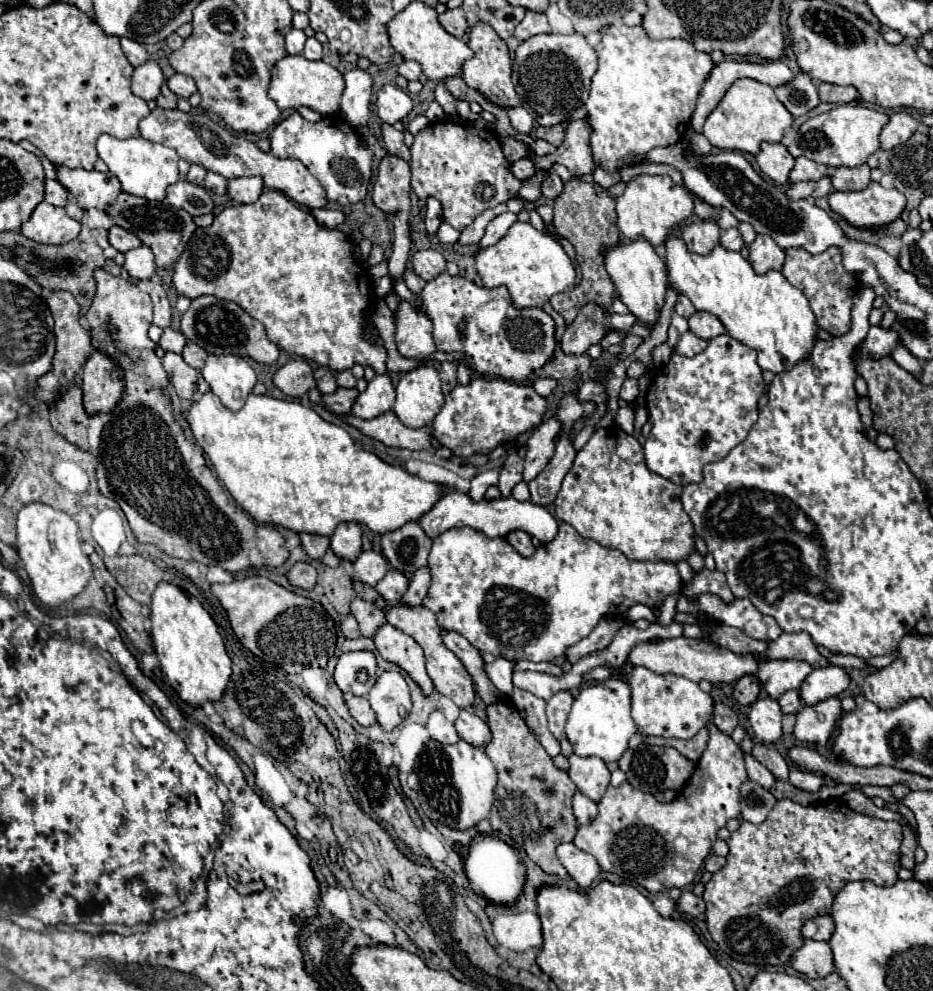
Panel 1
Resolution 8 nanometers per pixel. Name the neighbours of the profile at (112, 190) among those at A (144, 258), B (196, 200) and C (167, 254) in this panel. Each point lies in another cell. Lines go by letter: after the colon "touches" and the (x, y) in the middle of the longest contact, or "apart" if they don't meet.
A: apart
B: apart
C: touches (114, 200)

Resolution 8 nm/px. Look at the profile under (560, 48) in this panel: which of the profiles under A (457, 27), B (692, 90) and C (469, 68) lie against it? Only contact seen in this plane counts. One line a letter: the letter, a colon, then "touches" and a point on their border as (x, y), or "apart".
A: apart
B: touches (593, 74)
C: touches (513, 83)

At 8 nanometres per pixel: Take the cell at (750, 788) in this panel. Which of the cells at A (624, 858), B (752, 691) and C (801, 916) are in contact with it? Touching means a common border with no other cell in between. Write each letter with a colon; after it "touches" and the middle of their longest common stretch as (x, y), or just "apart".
A: touches (738, 797)
B: apart
C: touches (765, 817)

